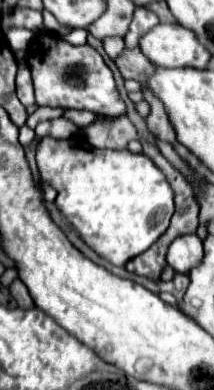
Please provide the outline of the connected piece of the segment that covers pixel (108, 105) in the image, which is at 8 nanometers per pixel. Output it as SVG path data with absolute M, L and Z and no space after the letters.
M40 34L28 48L28 66L32 72L38 106L90 110L102 116L126 114L126 104L120 98L112 70L92 46L72 46L60 36Z

